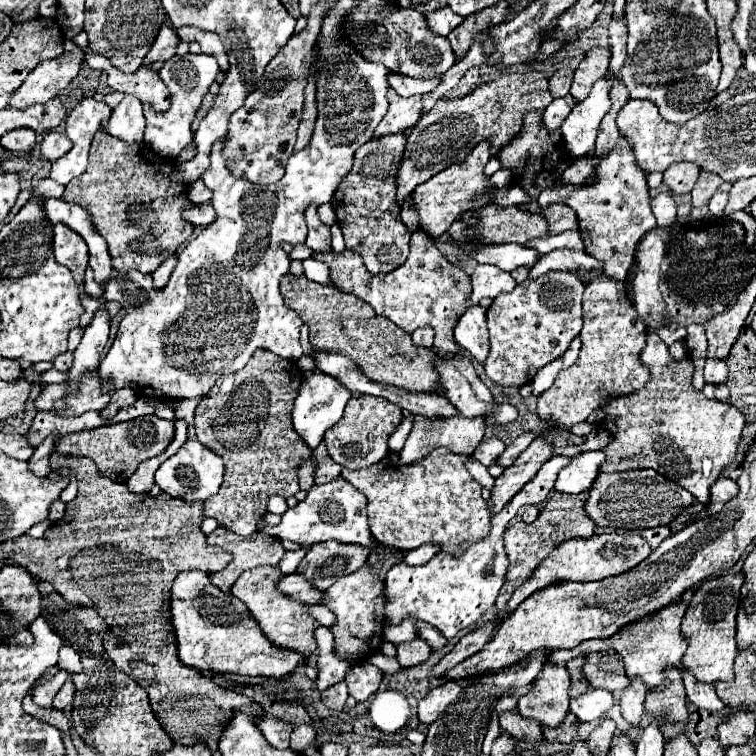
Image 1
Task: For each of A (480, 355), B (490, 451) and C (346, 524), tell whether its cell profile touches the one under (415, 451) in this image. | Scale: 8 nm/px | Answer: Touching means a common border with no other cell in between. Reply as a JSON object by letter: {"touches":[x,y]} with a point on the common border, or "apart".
{"A":"apart","B":{"touches":[476,447]},"C":"apart"}

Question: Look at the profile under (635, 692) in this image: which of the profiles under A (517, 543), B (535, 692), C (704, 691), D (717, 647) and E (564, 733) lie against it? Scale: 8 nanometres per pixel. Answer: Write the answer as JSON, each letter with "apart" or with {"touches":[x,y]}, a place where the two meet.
{"A":"apart","B":"apart","C":"apart","D":"apart","E":"apart"}

